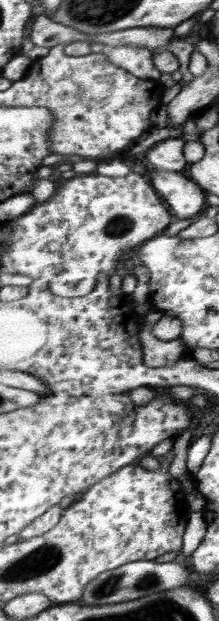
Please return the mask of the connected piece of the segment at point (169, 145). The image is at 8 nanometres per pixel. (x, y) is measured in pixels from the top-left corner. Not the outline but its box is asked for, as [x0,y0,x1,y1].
[147,138,187,172]

